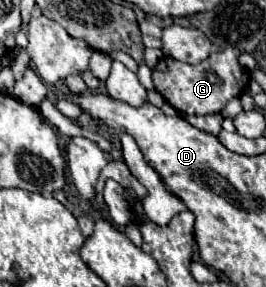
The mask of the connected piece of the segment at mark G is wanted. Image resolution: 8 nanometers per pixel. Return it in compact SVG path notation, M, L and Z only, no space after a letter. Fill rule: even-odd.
M225 49L219 53L211 53L205 61L197 65L181 63L173 57L163 57L157 67L153 69L153 83L155 89L165 97L169 105L173 105L177 111L189 115L207 115L207 113L219 113L225 109L229 99L235 95L241 95L247 89L249 73L245 67L239 65L237 55L241 51L237 49Z

